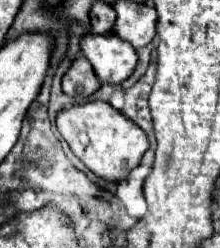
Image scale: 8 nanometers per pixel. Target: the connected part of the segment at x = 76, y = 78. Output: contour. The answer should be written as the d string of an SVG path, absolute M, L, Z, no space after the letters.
M79 56L63 78L63 92L69 96L77 96L77 98L89 98L99 88L101 88L101 82L95 76L91 62Z

